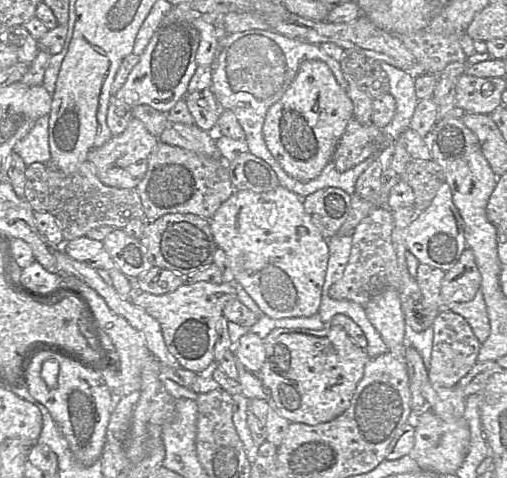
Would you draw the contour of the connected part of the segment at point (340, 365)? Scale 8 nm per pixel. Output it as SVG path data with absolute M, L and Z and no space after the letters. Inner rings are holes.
M327 324L321 330L305 328L273 329L264 339L266 358L258 371L269 389L272 407L290 422L317 425L340 416L350 405L356 387L364 375L365 365L371 359L365 348L359 347L339 327Z

